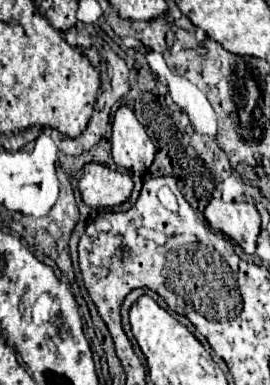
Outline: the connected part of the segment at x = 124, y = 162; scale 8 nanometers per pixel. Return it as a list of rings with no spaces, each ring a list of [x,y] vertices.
[[[128,106],[116,110],[112,122],[112,158],[120,168],[146,170],[154,160],[154,144]]]

